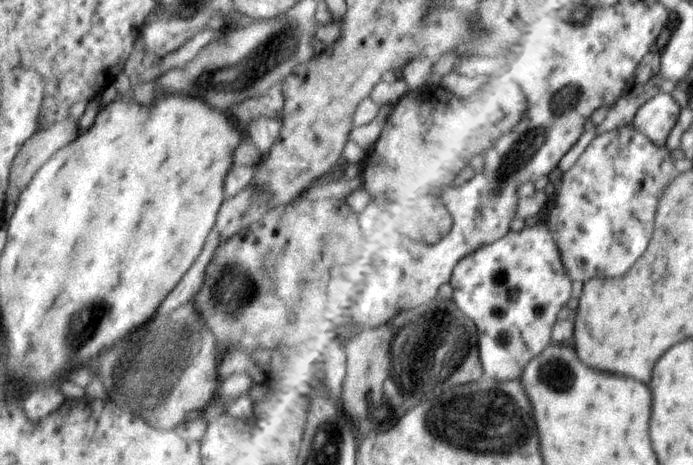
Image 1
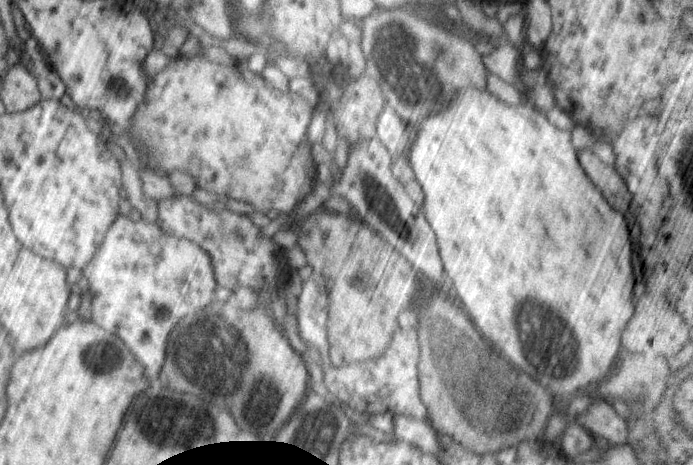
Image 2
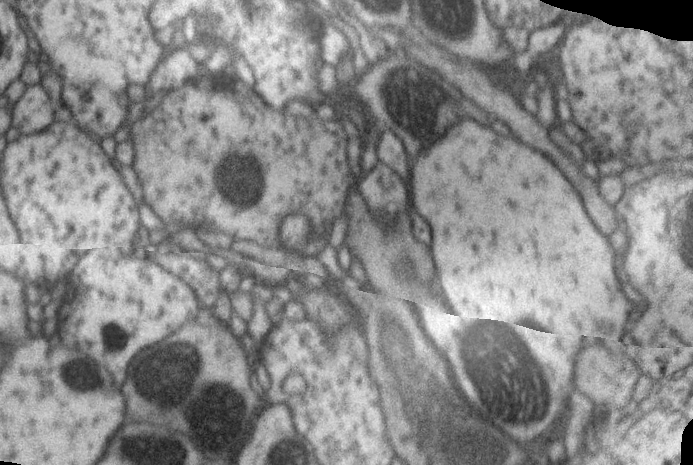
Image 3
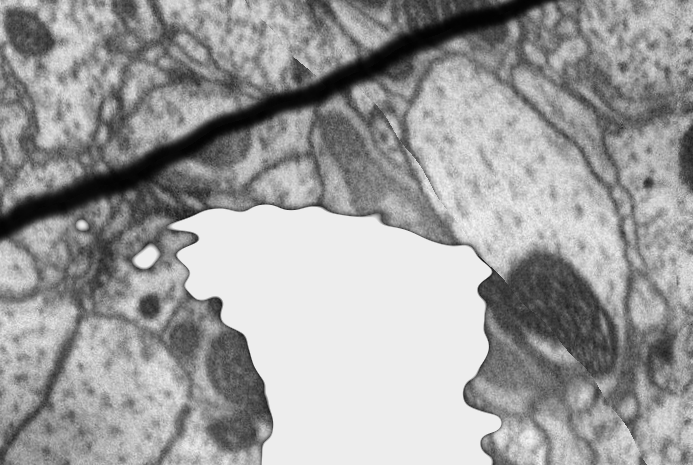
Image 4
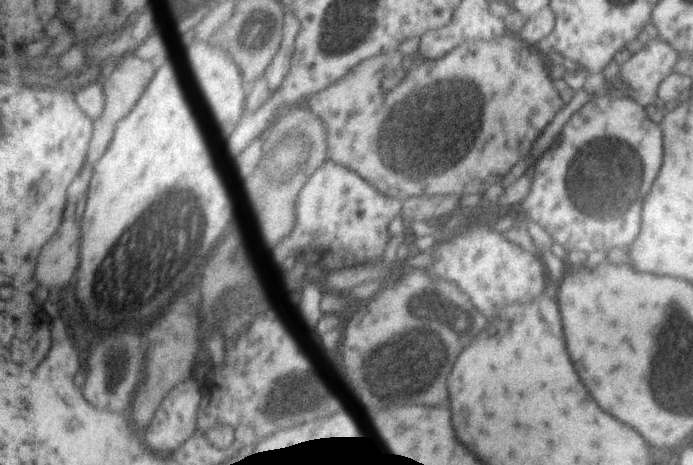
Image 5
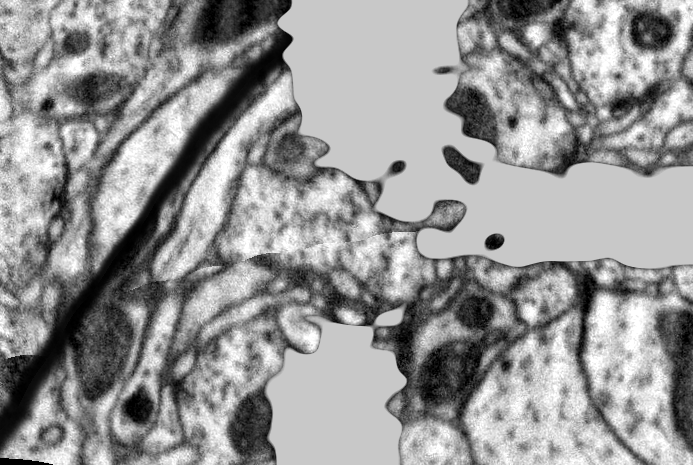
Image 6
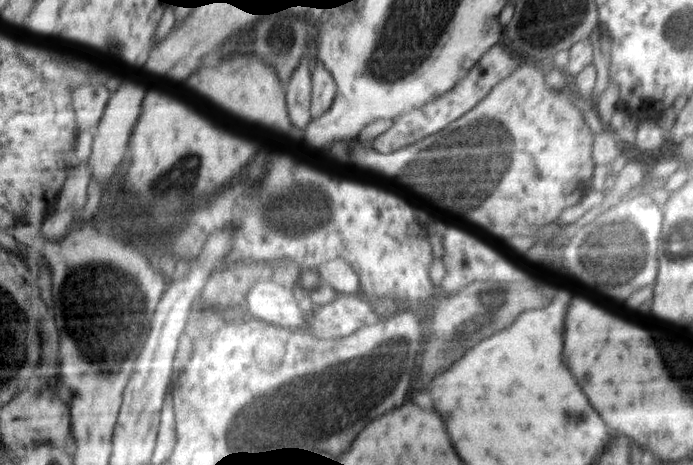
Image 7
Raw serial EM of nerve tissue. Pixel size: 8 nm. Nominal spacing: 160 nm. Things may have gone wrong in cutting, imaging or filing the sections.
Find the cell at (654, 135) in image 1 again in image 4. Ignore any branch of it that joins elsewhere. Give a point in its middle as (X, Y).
(13, 121)

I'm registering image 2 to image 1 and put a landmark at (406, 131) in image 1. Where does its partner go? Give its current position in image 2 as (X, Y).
(258, 129)

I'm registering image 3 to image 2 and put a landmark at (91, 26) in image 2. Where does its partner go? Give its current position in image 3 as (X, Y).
(111, 53)

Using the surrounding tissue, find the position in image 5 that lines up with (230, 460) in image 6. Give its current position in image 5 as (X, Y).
(239, 442)

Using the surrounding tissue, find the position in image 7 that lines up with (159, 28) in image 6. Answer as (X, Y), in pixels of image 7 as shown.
(148, 33)

